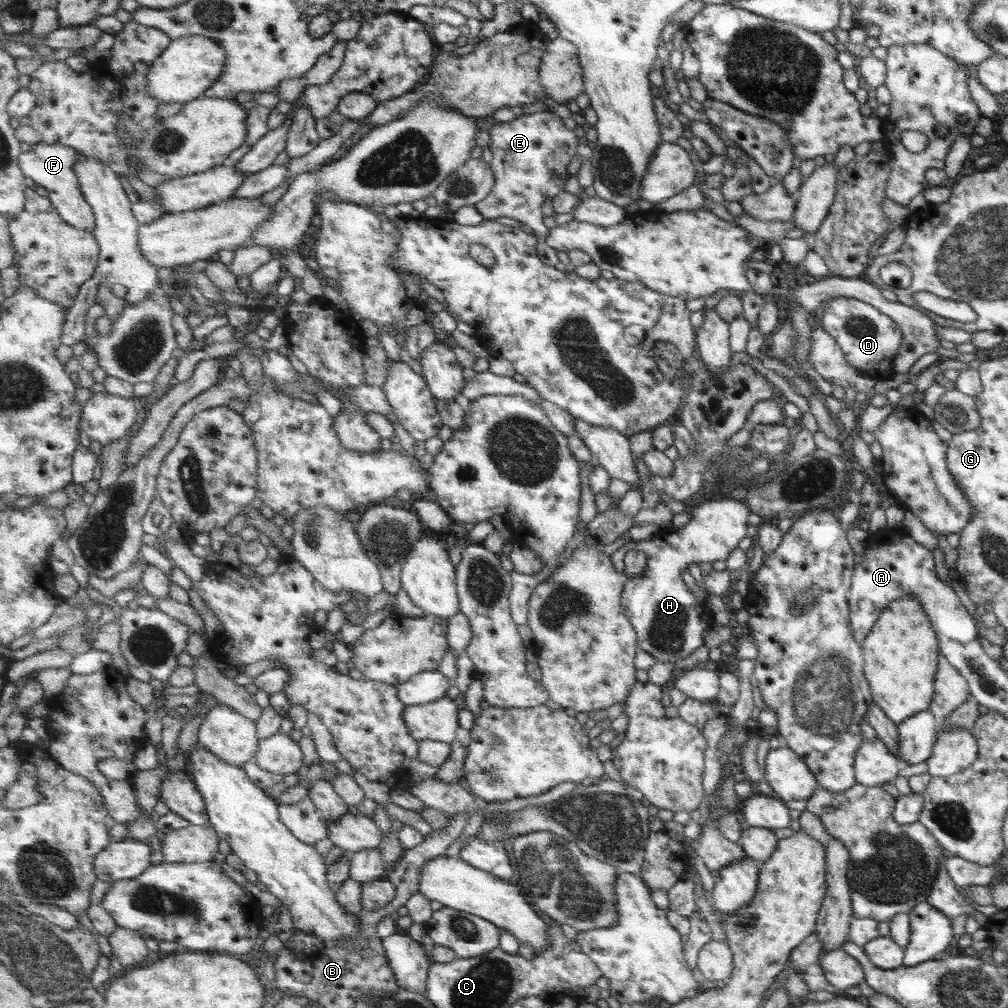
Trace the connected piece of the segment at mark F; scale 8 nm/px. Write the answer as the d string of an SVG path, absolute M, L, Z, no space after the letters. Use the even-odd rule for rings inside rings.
M40 142L20 157L20 166L23 166L28 181L43 186L50 193L49 198L72 226L94 233L97 229L97 216L91 202L84 195L80 176L75 169L83 156L82 152L75 150L72 146Z

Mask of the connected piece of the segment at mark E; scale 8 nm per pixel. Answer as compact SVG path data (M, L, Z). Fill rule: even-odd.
M552 111L517 116L512 122L487 125L487 129L492 138L490 148L494 158L490 165L496 173L496 187L474 209L490 220L507 216L524 222L544 241L551 229L546 226L542 204L553 201L566 190L571 176L568 166L578 154L578 134L581 132L570 130L564 119Z

